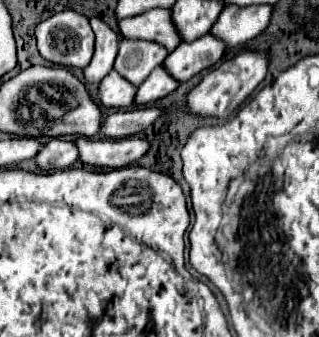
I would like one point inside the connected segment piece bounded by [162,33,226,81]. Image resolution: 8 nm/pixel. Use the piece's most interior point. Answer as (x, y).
(189, 59)

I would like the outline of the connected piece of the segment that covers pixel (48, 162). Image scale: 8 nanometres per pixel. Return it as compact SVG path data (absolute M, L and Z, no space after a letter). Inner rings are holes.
M52 139L42 147L42 151L36 157L36 163L40 169L50 171L50 169L68 169L74 167L80 159L78 147L74 141L64 141L64 139Z

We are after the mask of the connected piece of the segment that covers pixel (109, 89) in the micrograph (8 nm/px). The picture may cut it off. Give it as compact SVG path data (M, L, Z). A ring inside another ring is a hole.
M112 71L102 79L96 101L102 107L132 107L136 91L138 91L136 85L126 81L120 73Z

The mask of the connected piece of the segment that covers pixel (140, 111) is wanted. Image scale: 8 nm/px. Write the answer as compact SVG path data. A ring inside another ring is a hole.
M136 107L128 111L118 111L106 117L100 135L102 137L112 137L112 139L122 139L122 137L132 137L140 133L142 129L150 127L158 117L164 115L164 109L160 107Z

